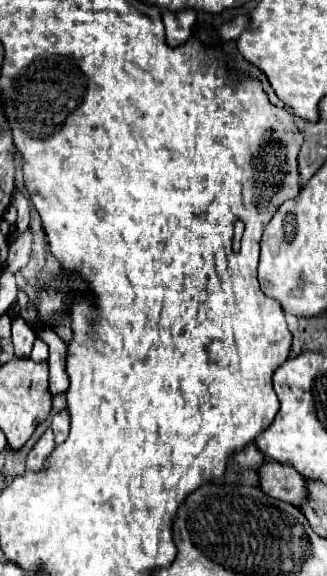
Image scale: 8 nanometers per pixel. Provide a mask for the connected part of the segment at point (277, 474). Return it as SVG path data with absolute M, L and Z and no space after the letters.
M268 460L258 468L258 478L262 492L266 492L268 496L294 506L296 502L304 502L304 478L296 474L292 466Z

